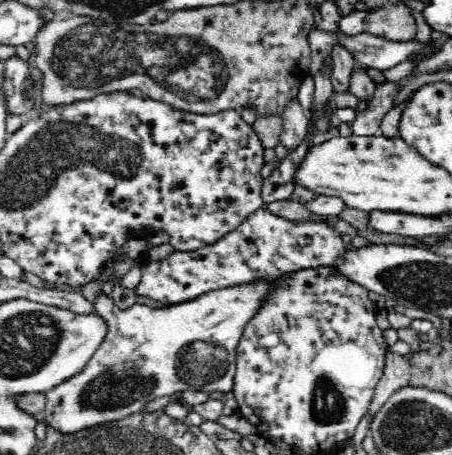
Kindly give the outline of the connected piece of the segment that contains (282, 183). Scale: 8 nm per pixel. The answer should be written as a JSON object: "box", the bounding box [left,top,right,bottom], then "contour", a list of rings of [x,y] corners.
{"box":[261,141,306,203],"contour":[[[303,141],[300,151],[289,151],[279,166],[265,179],[261,191],[264,203],[290,199],[298,181],[299,165],[303,163],[306,151],[306,141]]]}

